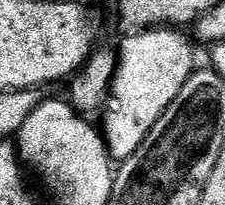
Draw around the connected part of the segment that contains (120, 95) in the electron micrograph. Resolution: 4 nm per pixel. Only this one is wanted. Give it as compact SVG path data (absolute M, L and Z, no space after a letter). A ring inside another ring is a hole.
M175 27L140 29L127 35L123 46L118 46L115 77L111 80L111 92L107 99L105 112L102 114L102 117L104 116L103 125L101 124L103 140L107 142L107 152L116 162L128 161L137 151L137 147L145 143L145 135L153 131L157 119L161 119L169 103L177 99L177 91L185 87L185 83L195 72L197 62L195 62L195 49L191 46L192 38L190 36L187 38L183 33L186 32Z

